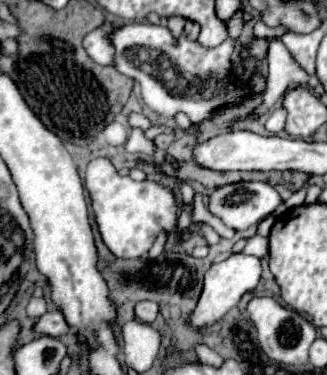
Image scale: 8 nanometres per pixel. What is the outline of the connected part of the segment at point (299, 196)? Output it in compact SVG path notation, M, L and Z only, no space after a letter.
M306 180L304 184L302 184L302 188L300 190L296 190L288 200L286 200L286 204L288 204L288 208L294 208L294 206L300 206L304 200L306 200L306 192L308 192L308 188L310 188L310 182Z

